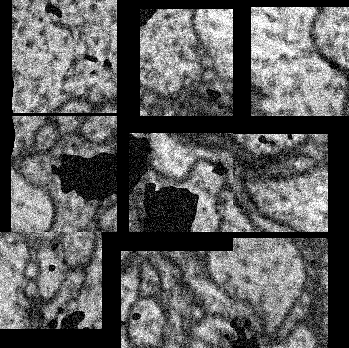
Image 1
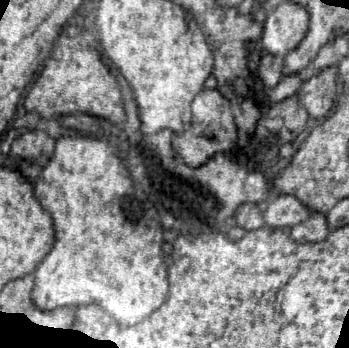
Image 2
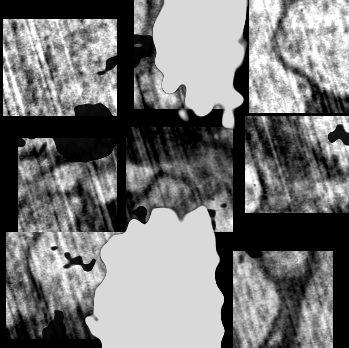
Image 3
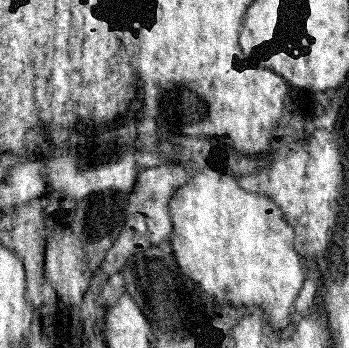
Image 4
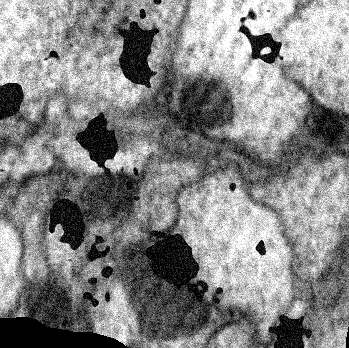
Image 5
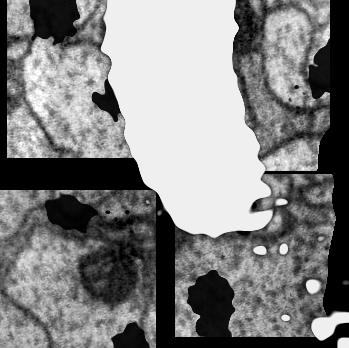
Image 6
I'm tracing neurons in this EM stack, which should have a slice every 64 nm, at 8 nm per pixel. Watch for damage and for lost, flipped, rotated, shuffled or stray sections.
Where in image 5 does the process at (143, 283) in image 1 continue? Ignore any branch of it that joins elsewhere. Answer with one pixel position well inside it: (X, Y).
(94, 273)

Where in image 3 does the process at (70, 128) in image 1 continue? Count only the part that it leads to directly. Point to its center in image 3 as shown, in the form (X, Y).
(29, 169)

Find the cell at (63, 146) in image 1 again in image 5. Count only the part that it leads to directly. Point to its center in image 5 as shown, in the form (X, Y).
(26, 204)

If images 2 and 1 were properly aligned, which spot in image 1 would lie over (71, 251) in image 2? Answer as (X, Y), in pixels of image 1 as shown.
(293, 29)

